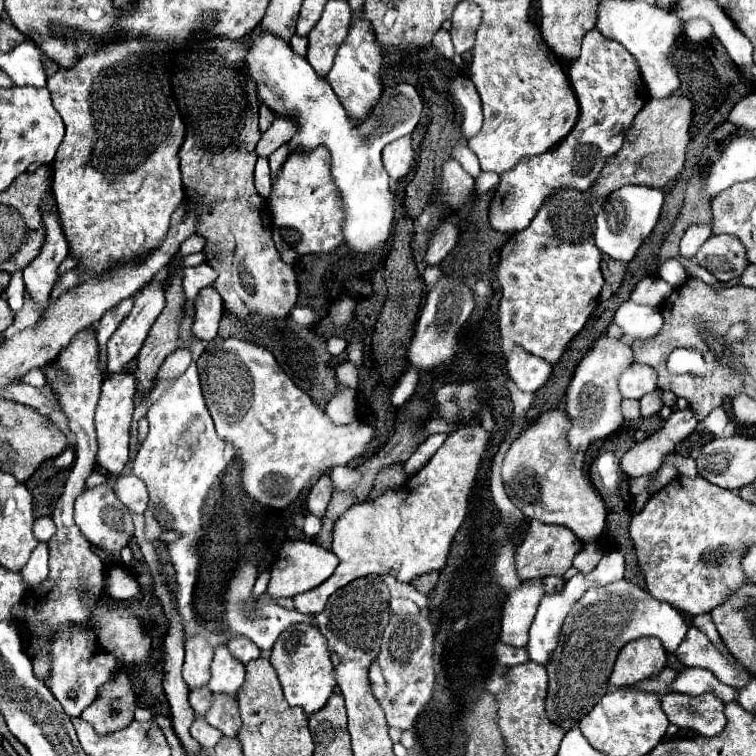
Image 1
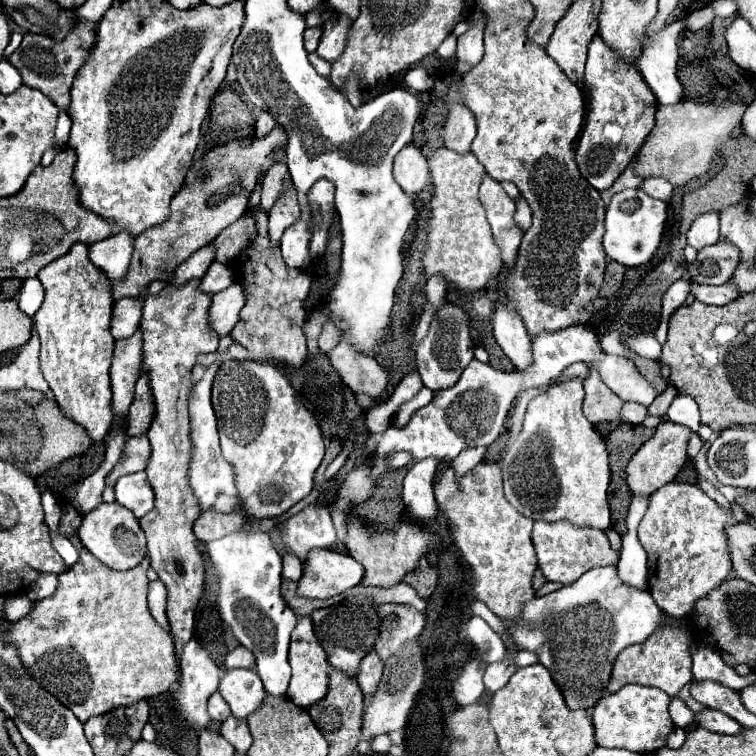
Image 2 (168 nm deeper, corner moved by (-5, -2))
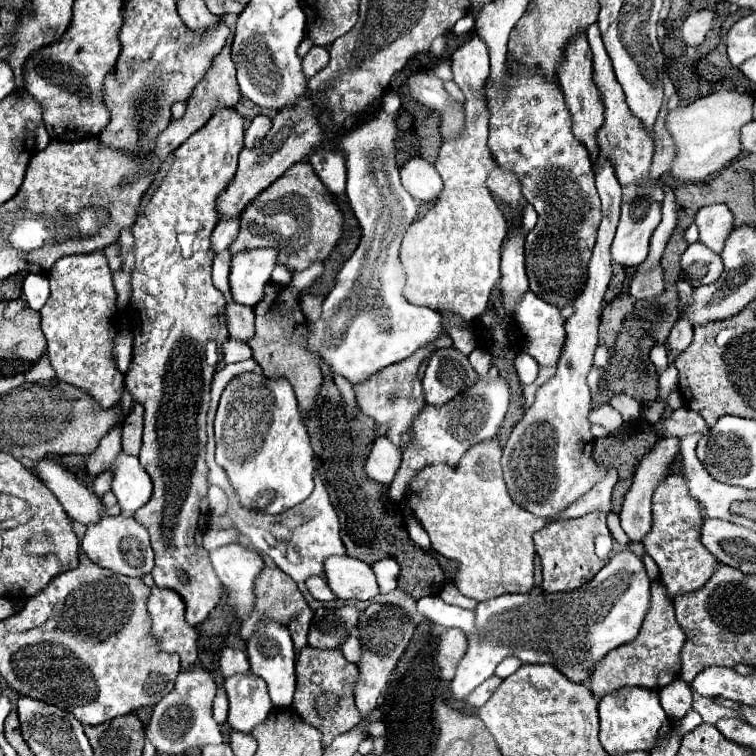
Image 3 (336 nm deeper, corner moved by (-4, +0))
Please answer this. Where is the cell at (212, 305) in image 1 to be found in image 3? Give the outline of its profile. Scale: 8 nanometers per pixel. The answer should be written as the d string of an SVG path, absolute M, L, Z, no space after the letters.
M245 249L245 253L233 255L229 281L237 303L253 307L263 299L265 285L271 281L275 259L275 249Z

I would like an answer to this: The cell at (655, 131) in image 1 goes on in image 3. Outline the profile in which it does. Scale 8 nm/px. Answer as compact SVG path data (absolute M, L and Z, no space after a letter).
M715 91L707 97L701 97L697 101L693 101L687 107L677 107L675 111L669 111L667 115L667 129L671 131L671 135L675 137L677 145L679 145L679 155L671 167L671 175L677 181L705 181L709 175L725 169L727 165L733 163L733 159L737 159L737 155L741 153L741 143L739 143L739 129L747 123L753 121L753 97L747 93L737 93L737 91Z

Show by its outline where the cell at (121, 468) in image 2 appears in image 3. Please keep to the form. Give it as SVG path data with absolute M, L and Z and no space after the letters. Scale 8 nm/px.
M105 471L93 479L93 493L97 497L103 497L111 487L111 471Z

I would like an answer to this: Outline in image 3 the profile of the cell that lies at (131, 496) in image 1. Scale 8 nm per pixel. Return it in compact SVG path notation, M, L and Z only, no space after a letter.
M121 451L111 461L109 469L113 473L111 491L115 493L123 511L135 513L151 499L151 479L147 471L141 467L139 457Z

